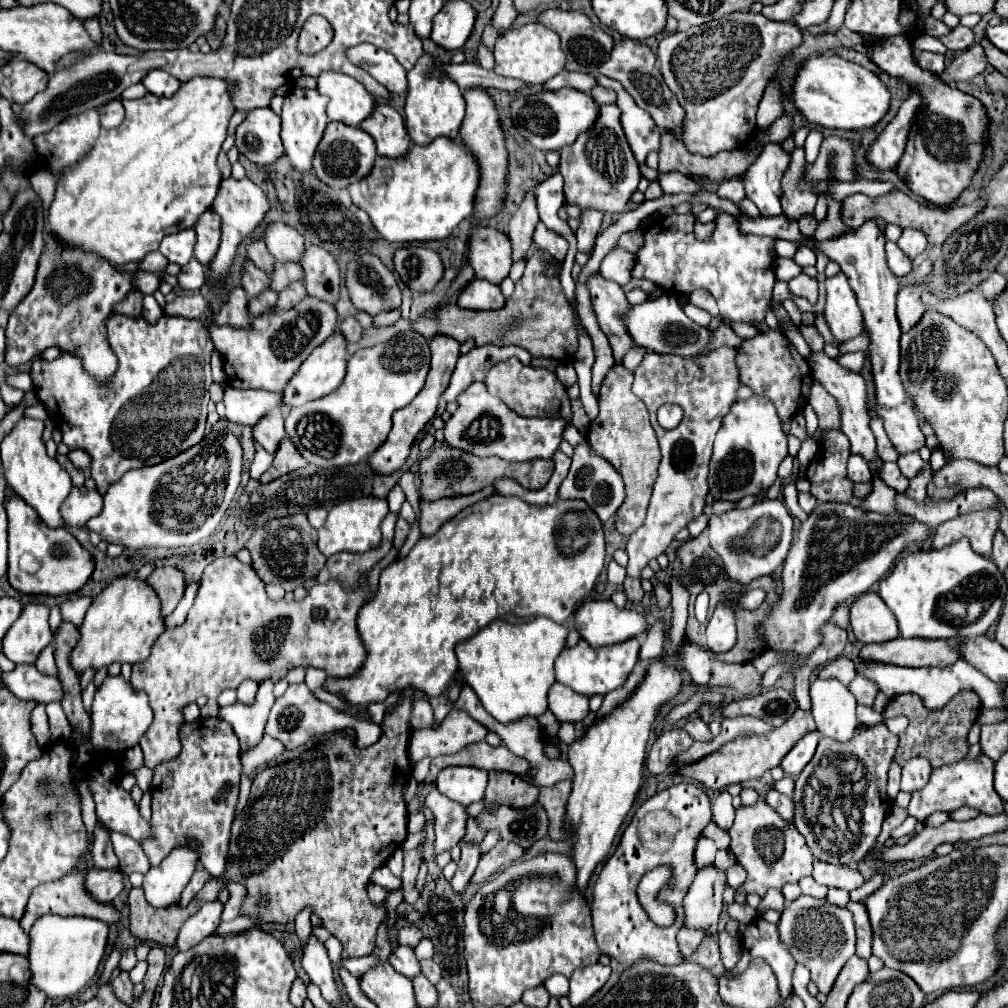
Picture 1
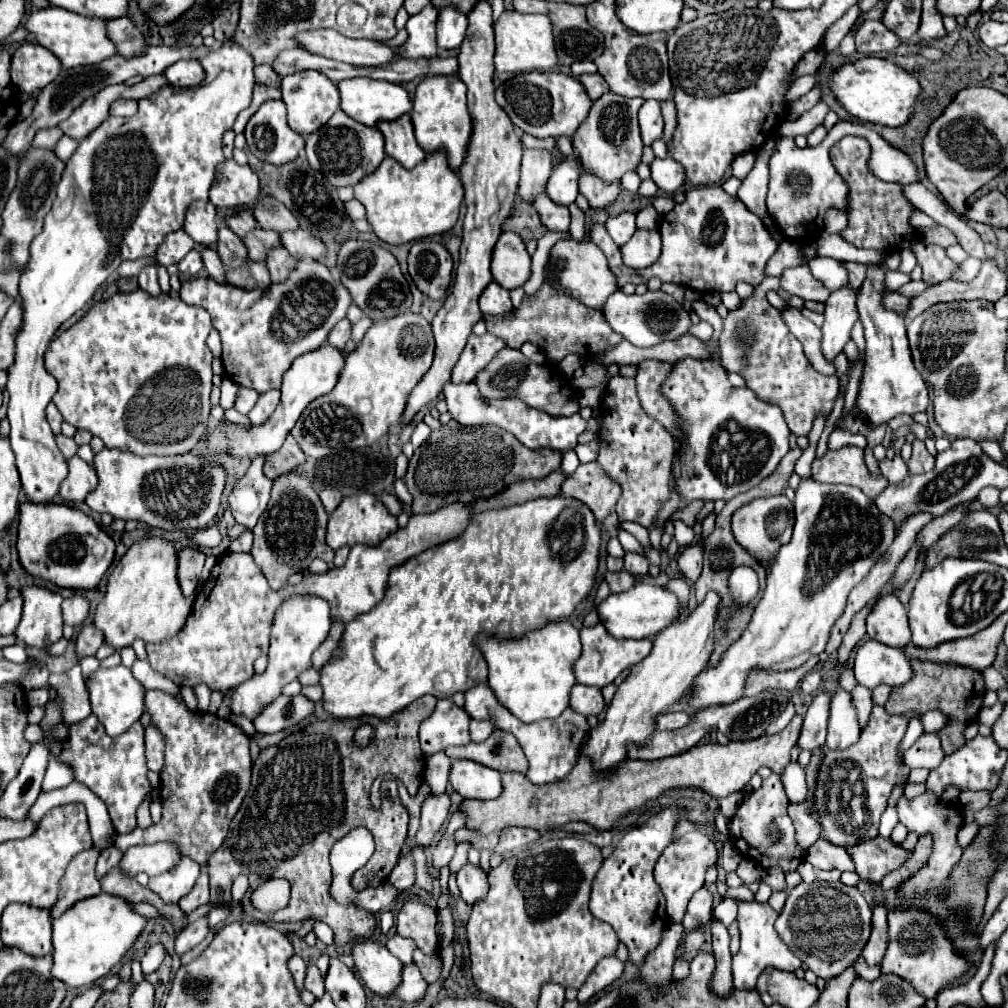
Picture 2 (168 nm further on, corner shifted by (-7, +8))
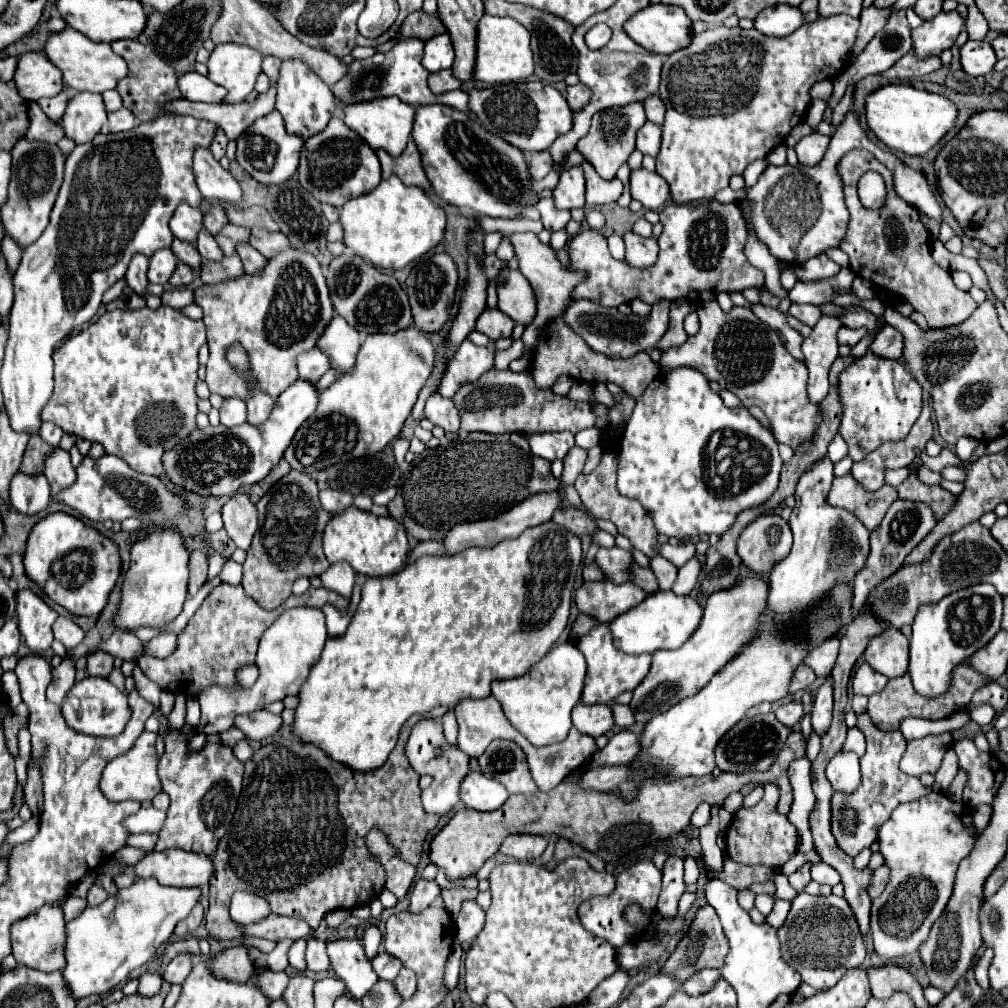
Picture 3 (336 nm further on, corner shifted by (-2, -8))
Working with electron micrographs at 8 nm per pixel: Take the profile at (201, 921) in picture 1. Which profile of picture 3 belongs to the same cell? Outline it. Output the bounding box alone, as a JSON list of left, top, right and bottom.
[165,952,191,984]

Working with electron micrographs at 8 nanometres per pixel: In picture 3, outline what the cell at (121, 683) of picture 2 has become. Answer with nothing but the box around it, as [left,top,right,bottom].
[61,676,131,738]

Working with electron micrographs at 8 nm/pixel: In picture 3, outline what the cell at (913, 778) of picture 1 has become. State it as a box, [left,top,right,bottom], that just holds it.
[901,732,953,776]

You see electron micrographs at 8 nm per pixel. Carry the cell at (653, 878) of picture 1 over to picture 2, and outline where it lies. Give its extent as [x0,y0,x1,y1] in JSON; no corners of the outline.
[654,830,718,922]

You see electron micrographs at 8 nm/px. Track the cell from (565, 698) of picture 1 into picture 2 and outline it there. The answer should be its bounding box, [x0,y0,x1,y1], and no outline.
[570,684,604,716]

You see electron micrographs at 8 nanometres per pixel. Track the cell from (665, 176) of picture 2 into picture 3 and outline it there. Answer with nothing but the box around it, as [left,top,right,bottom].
[629,168,669,210]

